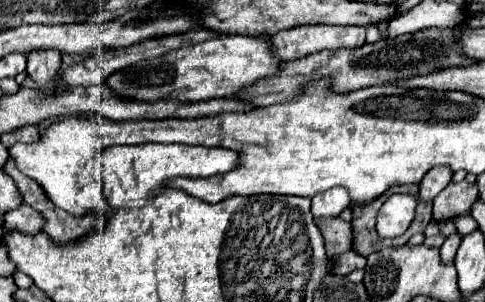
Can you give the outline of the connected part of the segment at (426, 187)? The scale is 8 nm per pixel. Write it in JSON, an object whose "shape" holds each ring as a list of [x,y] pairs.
{"shape":[[[432,168],[430,172],[426,172],[420,184],[420,198],[422,200],[436,198],[436,194],[442,192],[450,184],[452,174],[454,172],[450,172],[450,168]]]}

